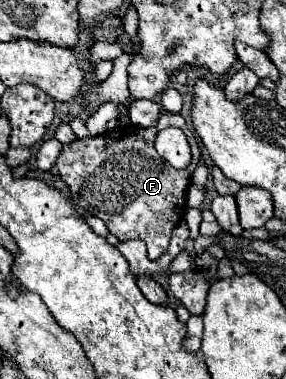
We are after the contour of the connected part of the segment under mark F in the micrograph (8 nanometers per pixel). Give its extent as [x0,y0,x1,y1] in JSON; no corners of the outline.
[56,111,200,259]

